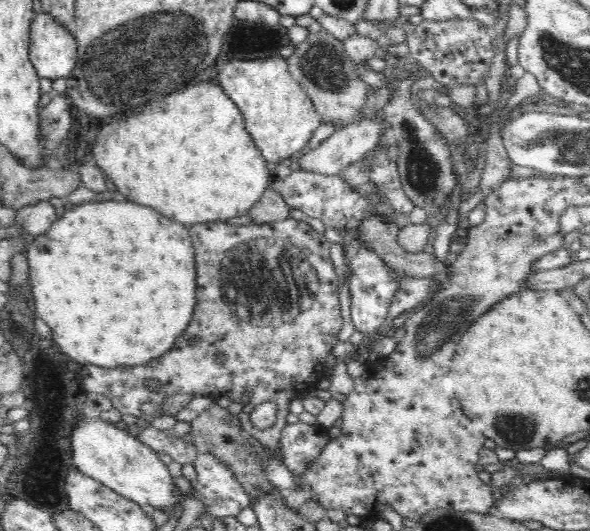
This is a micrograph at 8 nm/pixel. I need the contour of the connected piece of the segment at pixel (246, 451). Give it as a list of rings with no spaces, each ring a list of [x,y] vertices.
[[[216,402],[201,413],[195,420],[191,421],[190,435],[193,438],[193,444],[198,452],[212,454],[217,460],[224,464],[233,478],[239,482],[239,486],[243,488],[243,492],[249,496],[251,505],[263,498],[266,493],[277,492],[282,493],[282,497],[286,497],[285,490],[274,485],[268,477],[268,465],[264,463],[266,460],[284,463],[284,454],[281,453],[280,447],[277,449],[268,449],[264,447],[257,438],[250,435],[242,425],[242,421],[237,415],[233,415],[229,409],[221,407]]]

